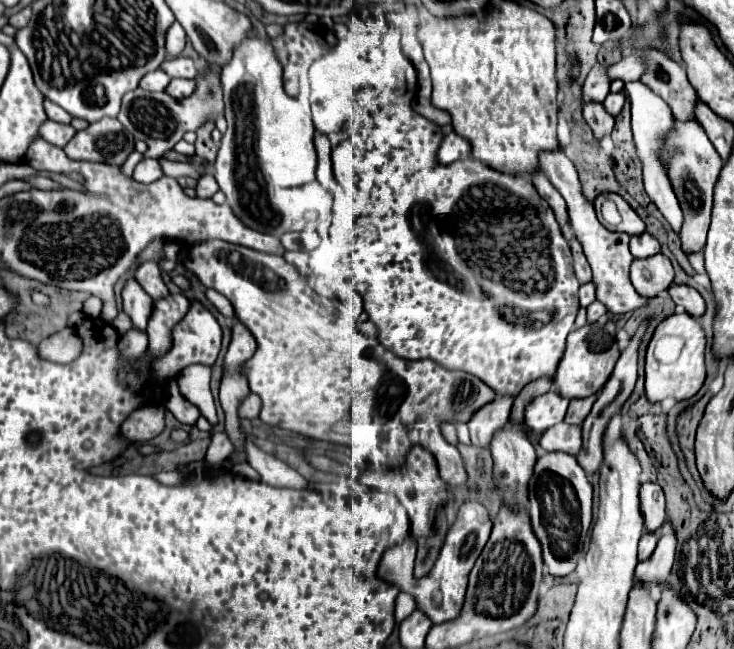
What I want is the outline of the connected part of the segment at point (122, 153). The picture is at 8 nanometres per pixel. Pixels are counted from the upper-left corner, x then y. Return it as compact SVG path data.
M104 117L78 131L64 147L64 153L76 161L94 161L108 165L122 165L134 151L136 139L118 123L118 119Z

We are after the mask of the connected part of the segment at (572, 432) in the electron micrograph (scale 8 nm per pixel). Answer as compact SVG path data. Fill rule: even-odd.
M556 423L542 433L542 449L578 455L578 451L582 449L582 427L570 423Z

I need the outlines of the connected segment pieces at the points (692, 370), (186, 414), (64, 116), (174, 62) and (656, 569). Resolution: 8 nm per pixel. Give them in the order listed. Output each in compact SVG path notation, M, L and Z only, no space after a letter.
M674 313L664 319L648 345L646 351L646 397L652 403L660 403L666 397L674 397L676 401L692 399L704 385L706 379L706 337L700 323L688 313Z
M178 377L170 379L168 383L168 397L166 397L166 409L180 421L180 423L188 423L194 425L196 419L200 417L200 411L196 405L192 405L178 389Z
M44 101L44 103L46 103L46 115L48 115L48 119L58 121L58 123L66 123L66 125L72 121L72 115L66 113L62 107L58 107L58 105L50 103L50 101Z
M174 57L170 61L162 63L162 69L170 75L170 77L184 77L184 79L196 79L198 69L194 65L192 59L186 57Z
M666 521L662 525L662 537L656 545L656 551L650 555L650 559L638 563L636 581L650 585L664 583L674 565L674 555L676 555L676 535L672 523Z

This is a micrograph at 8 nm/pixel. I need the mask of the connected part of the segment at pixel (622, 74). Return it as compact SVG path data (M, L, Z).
M632 53L632 55L624 57L622 61L610 65L606 73L608 73L608 77L612 81L614 79L622 79L624 83L628 83L628 81L638 81L640 75L642 75L642 71L644 71L644 63L642 63L640 55L638 53Z

